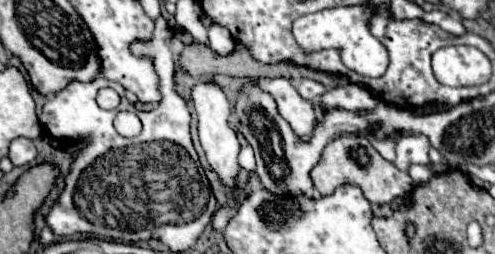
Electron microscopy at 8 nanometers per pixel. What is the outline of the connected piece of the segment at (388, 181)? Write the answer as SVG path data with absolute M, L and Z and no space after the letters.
M344 134L344 136L338 136L336 140L332 140L324 152L322 152L322 158L320 162L312 168L310 172L312 180L314 180L314 186L320 194L332 194L338 186L342 184L356 184L362 188L362 192L366 194L366 198L372 202L372 204L386 204L386 202L392 202L394 198L402 198L406 196L414 184L412 184L412 178L408 176L408 172L402 172L398 170L392 162L384 160L378 150L370 144L368 138L364 136L356 136L356 134Z

